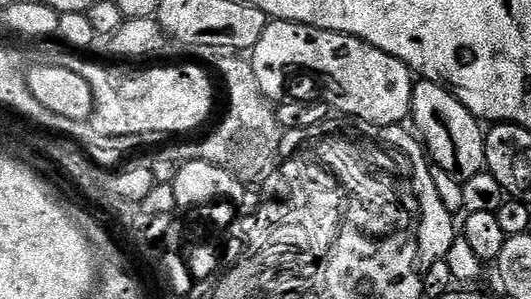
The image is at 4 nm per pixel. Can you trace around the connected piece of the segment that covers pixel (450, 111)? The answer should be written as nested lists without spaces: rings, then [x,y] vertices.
[[[418,78],[413,84],[411,123],[417,126],[417,129],[415,128],[416,134],[419,136],[431,163],[445,169],[451,177],[464,181],[486,170],[485,131],[482,124],[453,96],[453,92],[448,87],[433,83],[430,79]]]

